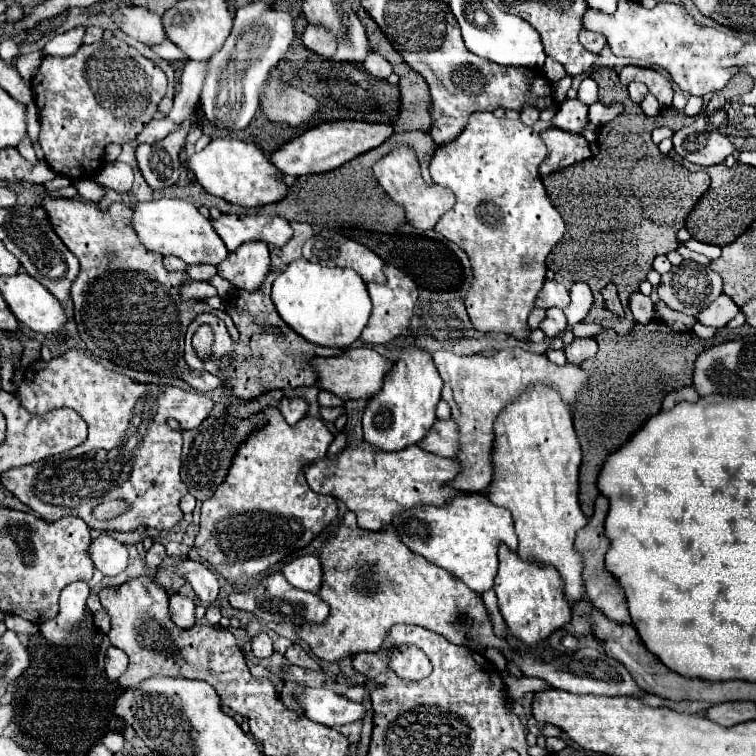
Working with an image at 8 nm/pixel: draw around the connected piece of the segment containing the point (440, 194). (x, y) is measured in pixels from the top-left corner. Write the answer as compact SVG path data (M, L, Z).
M399 147L395 151L391 151L385 159L381 159L379 163L373 165L373 171L375 171L375 177L379 181L379 185L387 191L387 195L401 203L405 207L405 215L407 215L407 221L419 229L433 229L437 219L449 211L455 203L455 197L449 189L445 187L439 187L439 185L431 185L427 187L423 183L423 177L421 177L421 171L419 171L419 163L415 159L415 153L409 149L409 147Z

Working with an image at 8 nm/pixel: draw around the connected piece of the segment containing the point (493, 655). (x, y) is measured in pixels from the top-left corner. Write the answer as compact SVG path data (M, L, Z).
M487 647L487 651L485 651L485 657L489 657L489 659L491 659L491 661L497 665L497 669L499 669L499 671L503 671L503 669L507 667L507 661L505 661L505 657L503 657L501 649Z

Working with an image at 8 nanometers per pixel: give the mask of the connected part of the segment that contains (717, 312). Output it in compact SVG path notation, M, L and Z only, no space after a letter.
M719 295L715 299L715 303L705 307L705 311L701 311L701 315L697 315L697 319L703 325L719 329L719 327L725 327L737 313L739 313L739 307L727 295Z

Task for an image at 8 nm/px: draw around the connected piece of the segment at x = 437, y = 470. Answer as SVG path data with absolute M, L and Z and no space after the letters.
M367 443L357 449L345 449L335 459L321 459L307 467L307 483L313 491L335 495L355 515L357 523L369 531L381 531L393 525L393 519L415 505L447 505L463 491L453 489L449 481L461 473L457 459L437 457L421 447L405 447L405 451L377 453Z

